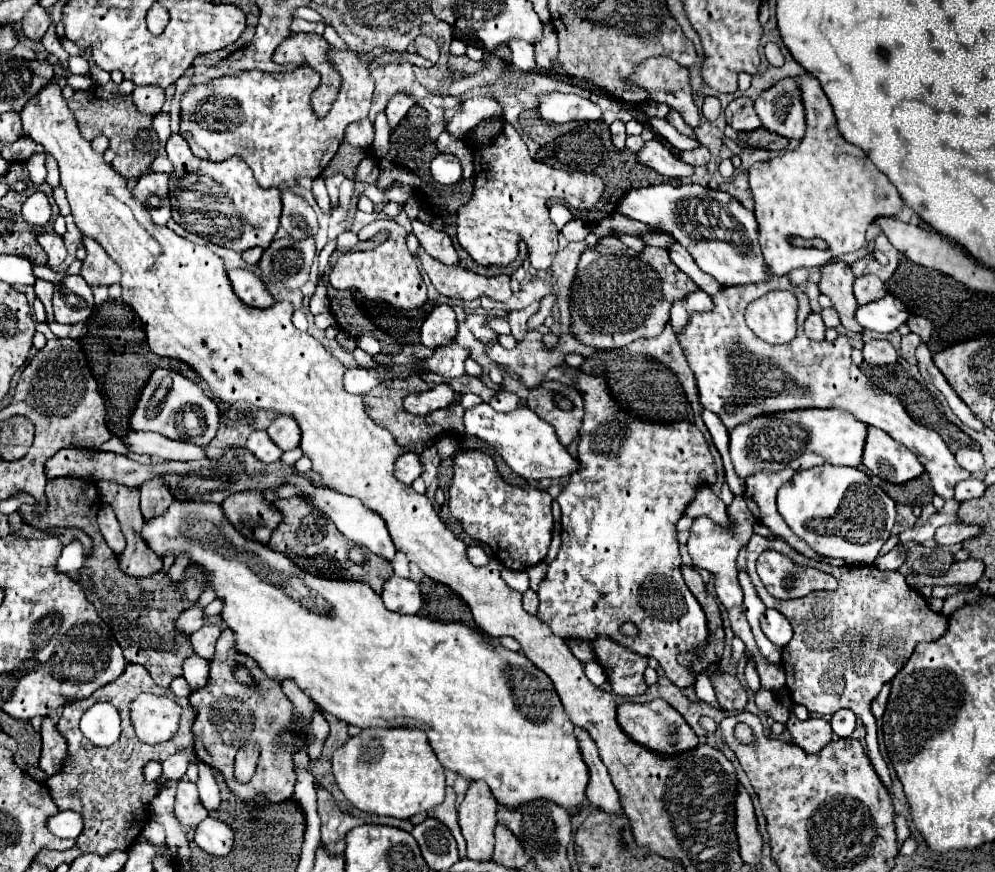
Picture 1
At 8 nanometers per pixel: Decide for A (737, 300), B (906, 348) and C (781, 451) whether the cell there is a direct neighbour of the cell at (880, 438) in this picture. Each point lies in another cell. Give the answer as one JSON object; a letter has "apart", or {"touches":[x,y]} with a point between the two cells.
{"A":{"touches":[899,443]},"B":"apart","C":{"touches":[864,444]}}

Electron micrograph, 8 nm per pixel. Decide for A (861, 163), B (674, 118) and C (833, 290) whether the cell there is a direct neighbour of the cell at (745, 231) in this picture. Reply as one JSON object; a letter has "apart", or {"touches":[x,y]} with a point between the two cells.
{"A":{"touches":[761,244]},"B":"apart","C":"apart"}

